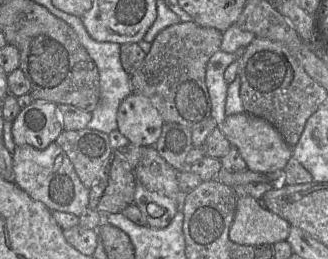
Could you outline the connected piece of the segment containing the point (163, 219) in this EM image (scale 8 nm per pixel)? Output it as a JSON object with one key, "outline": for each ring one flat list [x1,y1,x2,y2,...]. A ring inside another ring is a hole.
{"outline":[[138,183,134,193,134,204,145,217,147,226,153,229,167,227,178,211,178,199,147,190]]}

